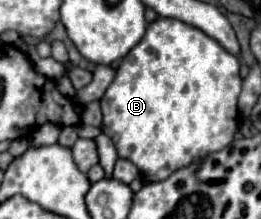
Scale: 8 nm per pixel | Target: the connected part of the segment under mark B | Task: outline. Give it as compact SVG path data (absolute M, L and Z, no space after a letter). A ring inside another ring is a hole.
M156 18L148 24L144 38L122 60L102 104L102 132L114 142L118 156L130 160L150 182L166 180L192 160L226 148L239 128L236 100L240 94L238 58L226 52L214 38L180 20Z

